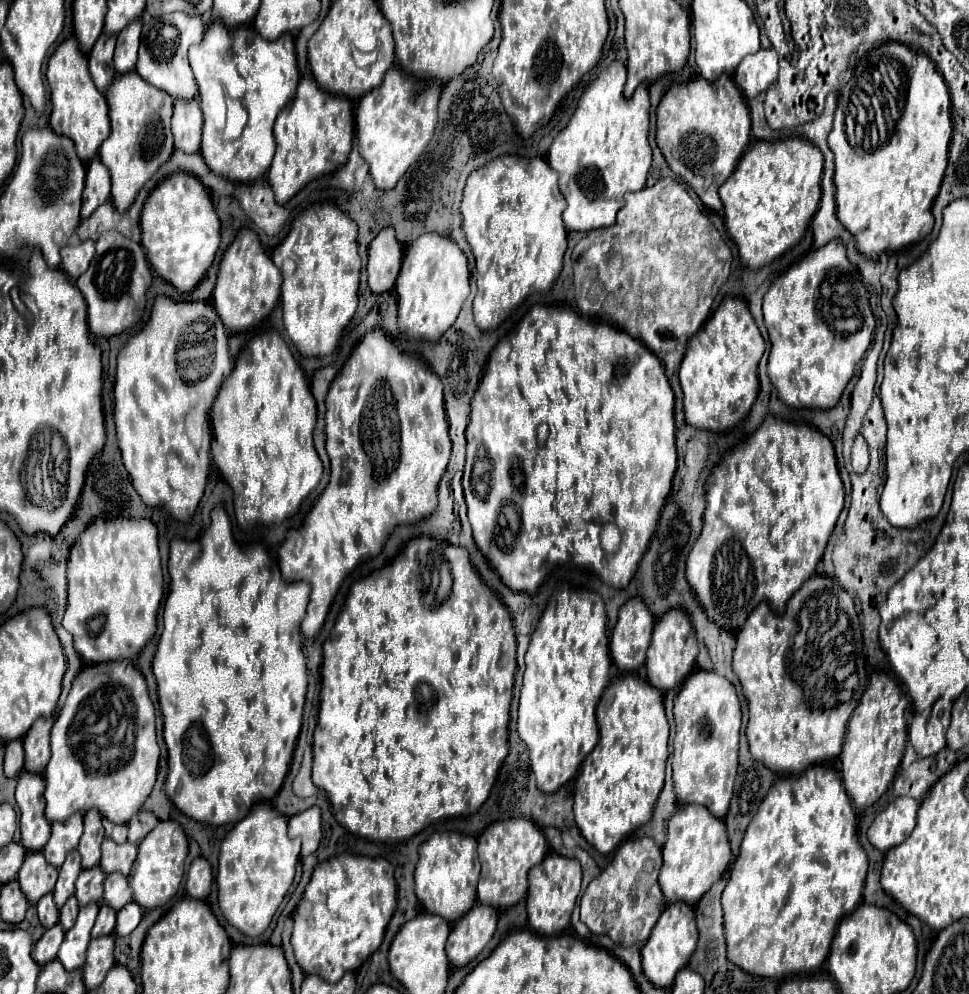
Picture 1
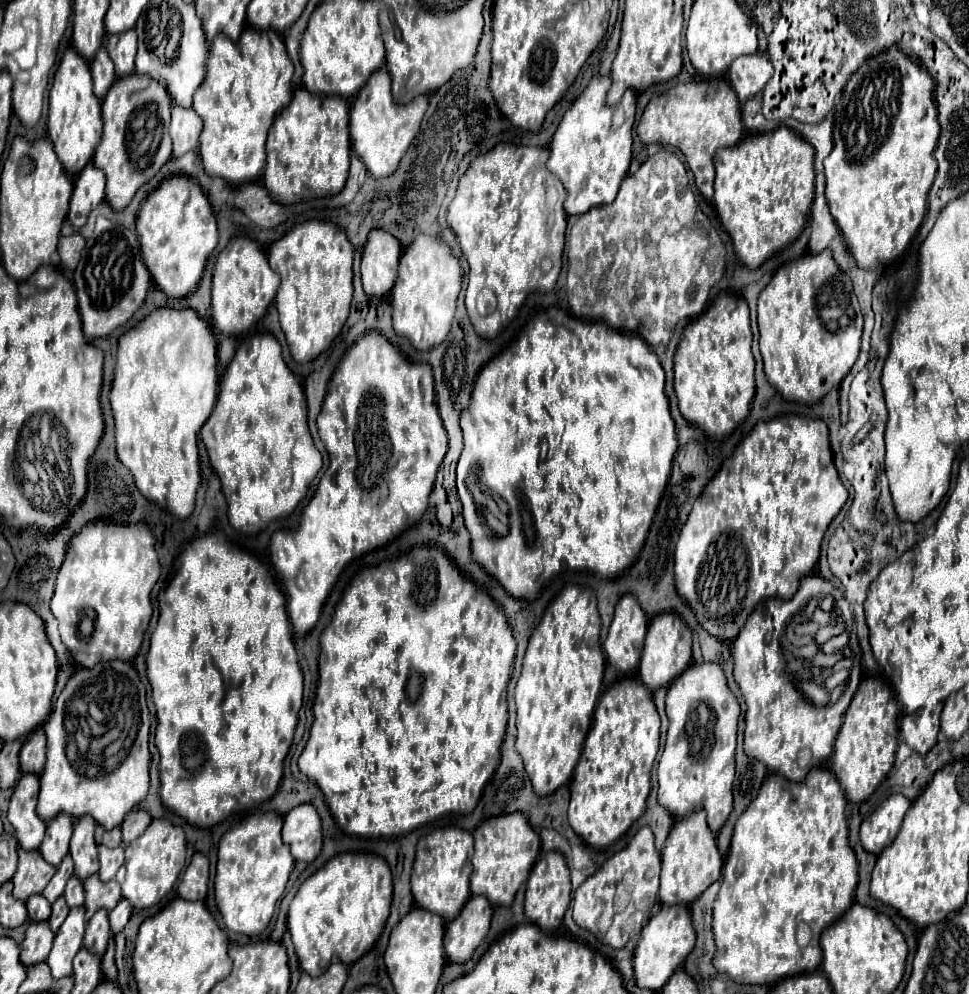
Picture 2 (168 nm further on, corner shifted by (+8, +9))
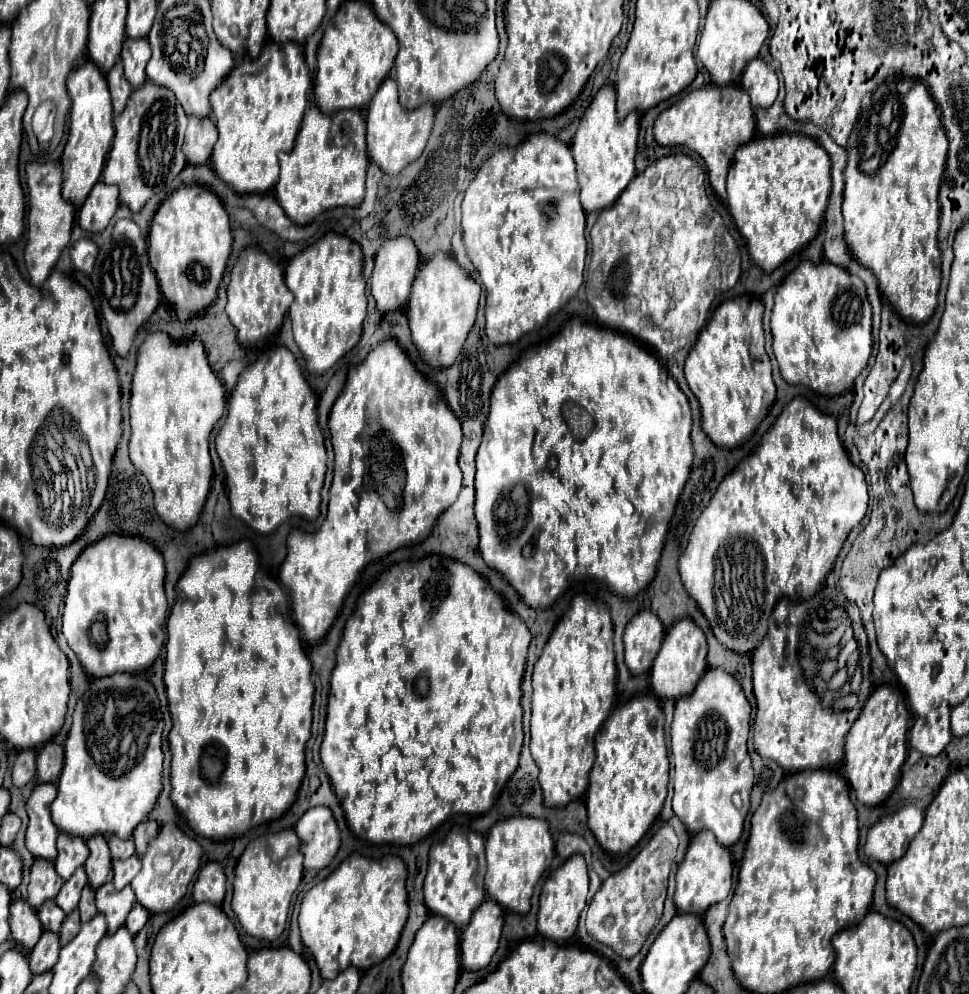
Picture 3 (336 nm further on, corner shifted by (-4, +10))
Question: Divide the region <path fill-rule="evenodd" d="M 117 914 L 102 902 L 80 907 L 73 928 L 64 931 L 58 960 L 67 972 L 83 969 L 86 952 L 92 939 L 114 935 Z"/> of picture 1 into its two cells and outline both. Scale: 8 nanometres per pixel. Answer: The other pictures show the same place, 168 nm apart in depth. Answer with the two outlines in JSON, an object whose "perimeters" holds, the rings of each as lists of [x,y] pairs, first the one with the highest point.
{"perimeters":[[[[91,902],[80,907],[73,928],[64,931],[63,943],[58,952],[58,960],[67,972],[83,969],[86,952],[91,939],[91,929],[95,924],[100,903]]],[[[100,902],[97,919],[91,929],[91,939],[100,939],[102,936],[114,935],[117,914],[113,908]]]]}

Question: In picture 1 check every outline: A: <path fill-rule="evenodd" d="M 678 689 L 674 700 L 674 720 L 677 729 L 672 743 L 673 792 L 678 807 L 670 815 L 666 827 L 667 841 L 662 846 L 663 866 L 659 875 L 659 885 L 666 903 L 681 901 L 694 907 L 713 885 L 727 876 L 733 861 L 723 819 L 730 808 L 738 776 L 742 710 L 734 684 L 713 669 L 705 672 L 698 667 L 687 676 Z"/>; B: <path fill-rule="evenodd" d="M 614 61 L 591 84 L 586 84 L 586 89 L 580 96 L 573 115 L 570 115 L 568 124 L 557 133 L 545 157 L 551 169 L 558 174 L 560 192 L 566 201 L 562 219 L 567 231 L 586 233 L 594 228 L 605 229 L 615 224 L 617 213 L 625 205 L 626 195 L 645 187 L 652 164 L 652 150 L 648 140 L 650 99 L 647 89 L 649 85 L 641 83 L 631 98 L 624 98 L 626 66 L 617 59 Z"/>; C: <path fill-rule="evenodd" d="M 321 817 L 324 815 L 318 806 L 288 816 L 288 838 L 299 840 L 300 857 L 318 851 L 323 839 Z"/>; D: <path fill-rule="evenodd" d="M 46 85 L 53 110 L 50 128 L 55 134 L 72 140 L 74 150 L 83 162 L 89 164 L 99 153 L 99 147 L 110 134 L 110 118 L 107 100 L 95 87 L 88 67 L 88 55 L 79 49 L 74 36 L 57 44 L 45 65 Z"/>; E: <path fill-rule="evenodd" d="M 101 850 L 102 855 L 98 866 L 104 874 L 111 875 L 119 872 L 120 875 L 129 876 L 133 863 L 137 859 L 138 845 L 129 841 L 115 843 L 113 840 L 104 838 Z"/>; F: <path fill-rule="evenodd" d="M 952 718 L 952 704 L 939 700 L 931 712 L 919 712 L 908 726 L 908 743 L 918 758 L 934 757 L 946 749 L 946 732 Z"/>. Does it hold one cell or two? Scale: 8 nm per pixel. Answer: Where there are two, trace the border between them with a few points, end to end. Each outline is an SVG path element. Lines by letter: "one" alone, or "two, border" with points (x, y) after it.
A: two, border (678, 805), (684, 803), (702, 804), (716, 818), (722, 820)
B: one
C: one
D: one
E: one
F: one

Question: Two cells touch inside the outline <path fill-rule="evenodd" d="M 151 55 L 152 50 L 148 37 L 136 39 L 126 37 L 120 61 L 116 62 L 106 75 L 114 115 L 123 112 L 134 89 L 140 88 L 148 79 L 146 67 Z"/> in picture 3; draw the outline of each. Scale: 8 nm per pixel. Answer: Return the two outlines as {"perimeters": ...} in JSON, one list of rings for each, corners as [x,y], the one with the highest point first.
{"perimeters":[[[[148,37],[129,38],[123,42],[120,61],[124,69],[124,76],[132,89],[140,88],[146,82],[146,67],[151,59],[152,50]]],[[[122,61],[116,62],[115,66],[112,67],[112,70],[108,71],[106,80],[108,82],[108,90],[110,90],[114,115],[121,114],[123,109],[126,108],[128,98],[134,92],[131,84],[124,76]]]]}

